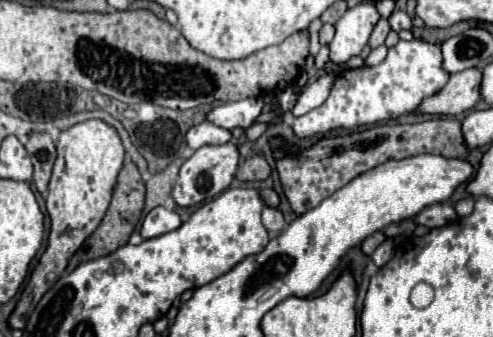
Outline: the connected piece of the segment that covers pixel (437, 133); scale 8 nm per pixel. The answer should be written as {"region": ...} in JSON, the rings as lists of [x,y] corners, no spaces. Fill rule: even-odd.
{"region":[[[430,119],[414,125],[374,125],[360,133],[350,133],[342,137],[330,137],[318,141],[310,151],[302,151],[298,157],[284,157],[282,139],[274,139],[276,167],[280,173],[280,183],[284,195],[294,213],[302,215],[314,209],[320,201],[330,197],[334,191],[344,187],[348,181],[374,169],[388,159],[406,159],[420,153],[434,153],[442,157],[464,157],[468,153],[460,121],[456,119]]]}

